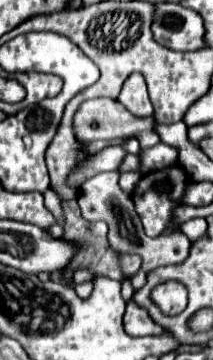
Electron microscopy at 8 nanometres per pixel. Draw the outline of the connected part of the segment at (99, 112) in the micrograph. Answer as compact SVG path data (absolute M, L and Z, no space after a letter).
M92 99L92 101L84 101L74 117L74 131L80 139L116 139L116 137L128 137L128 135L136 135L136 139L140 141L142 149L148 149L152 145L160 142L160 137L154 131L154 117L140 118L130 115L130 111L114 101L114 99Z

